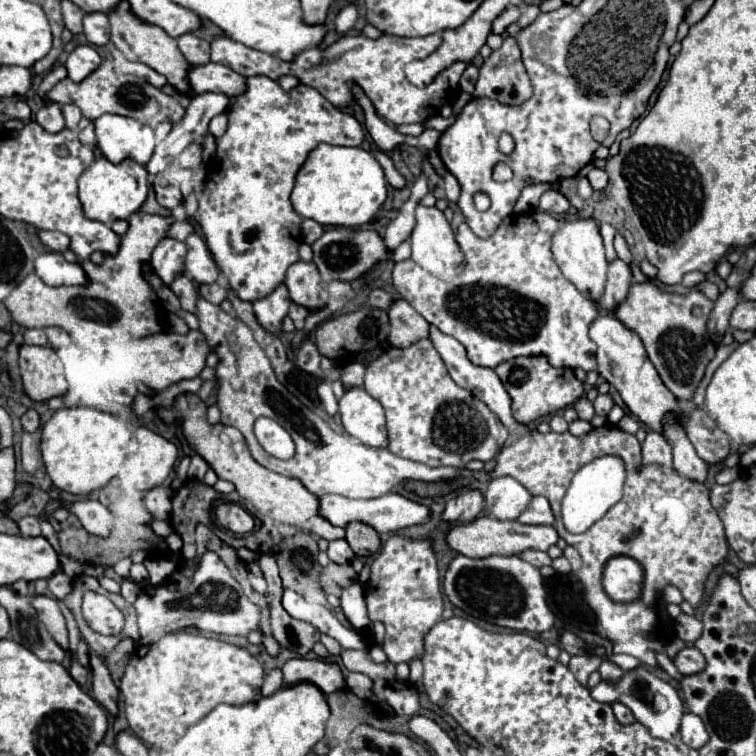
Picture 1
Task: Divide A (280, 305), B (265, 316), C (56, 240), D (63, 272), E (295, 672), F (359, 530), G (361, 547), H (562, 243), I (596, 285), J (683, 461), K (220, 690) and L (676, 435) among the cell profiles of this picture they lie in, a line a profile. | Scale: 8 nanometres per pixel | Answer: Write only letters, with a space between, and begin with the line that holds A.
A B
C
D
E
F G
H I
J L
K

